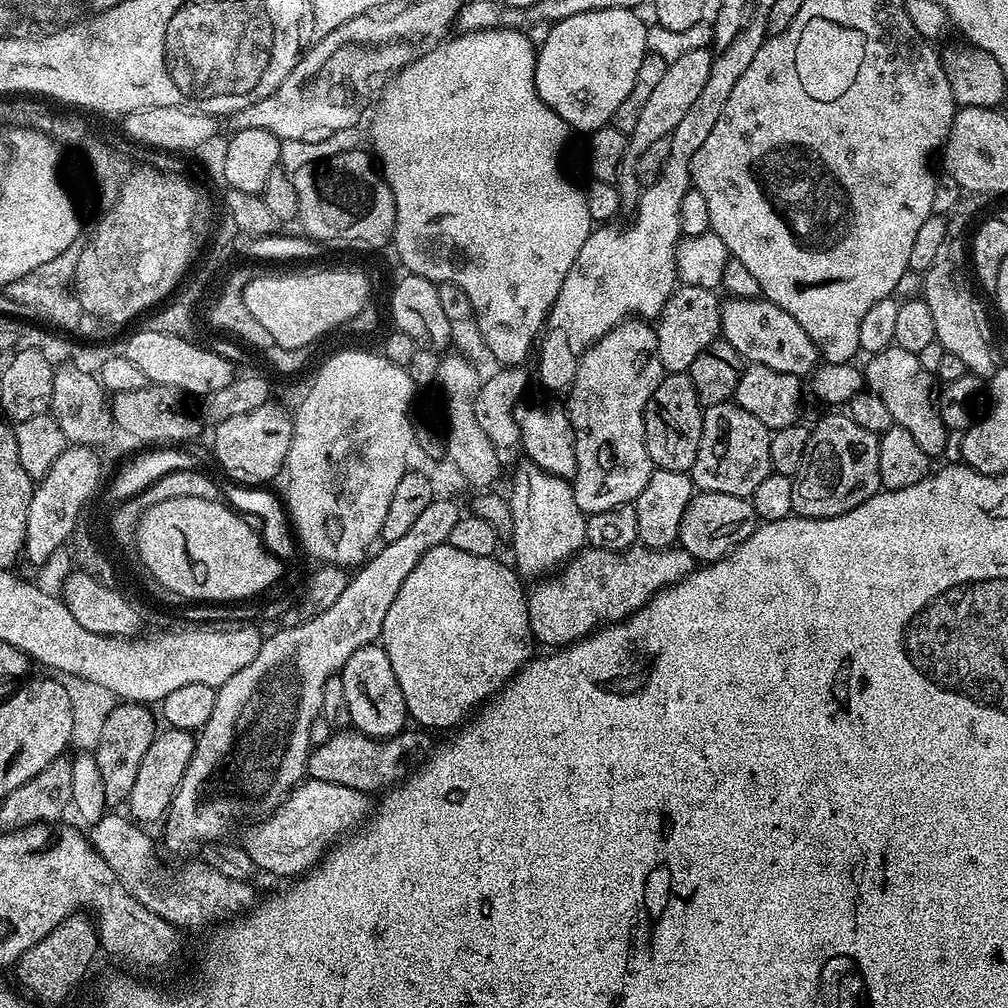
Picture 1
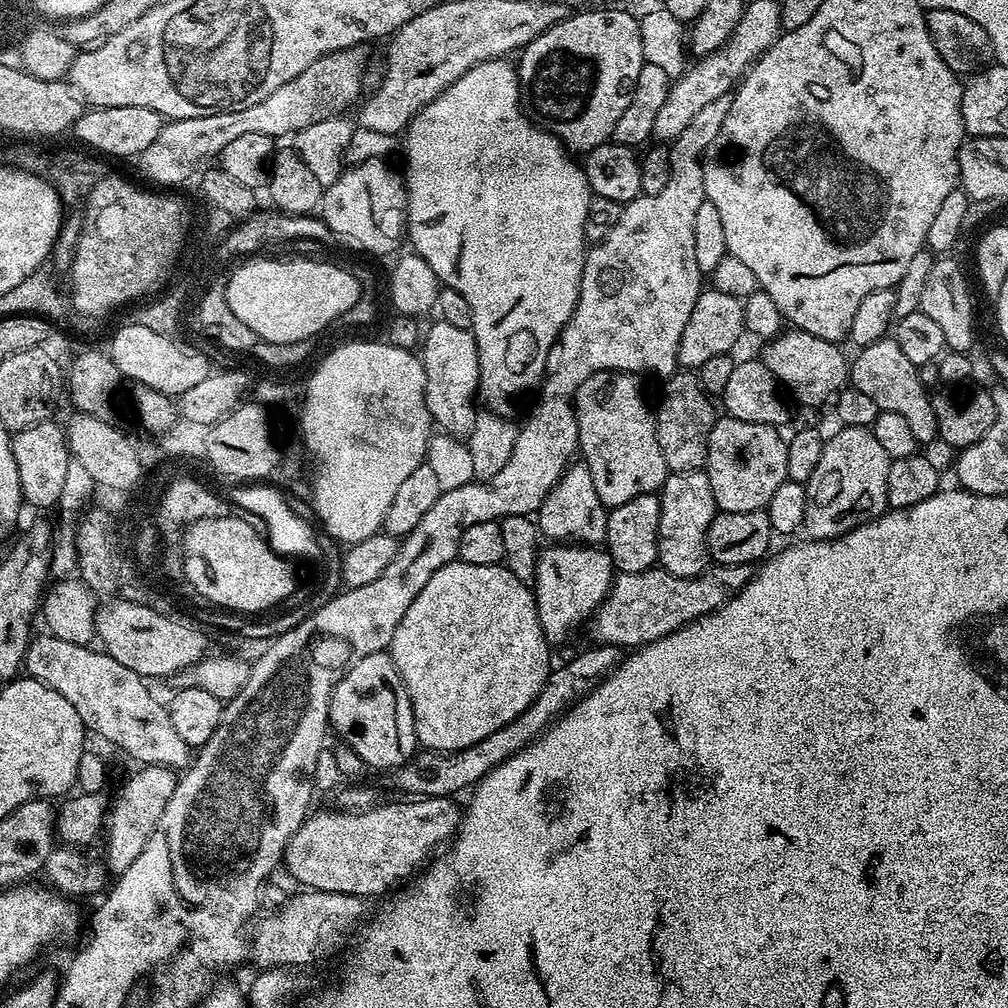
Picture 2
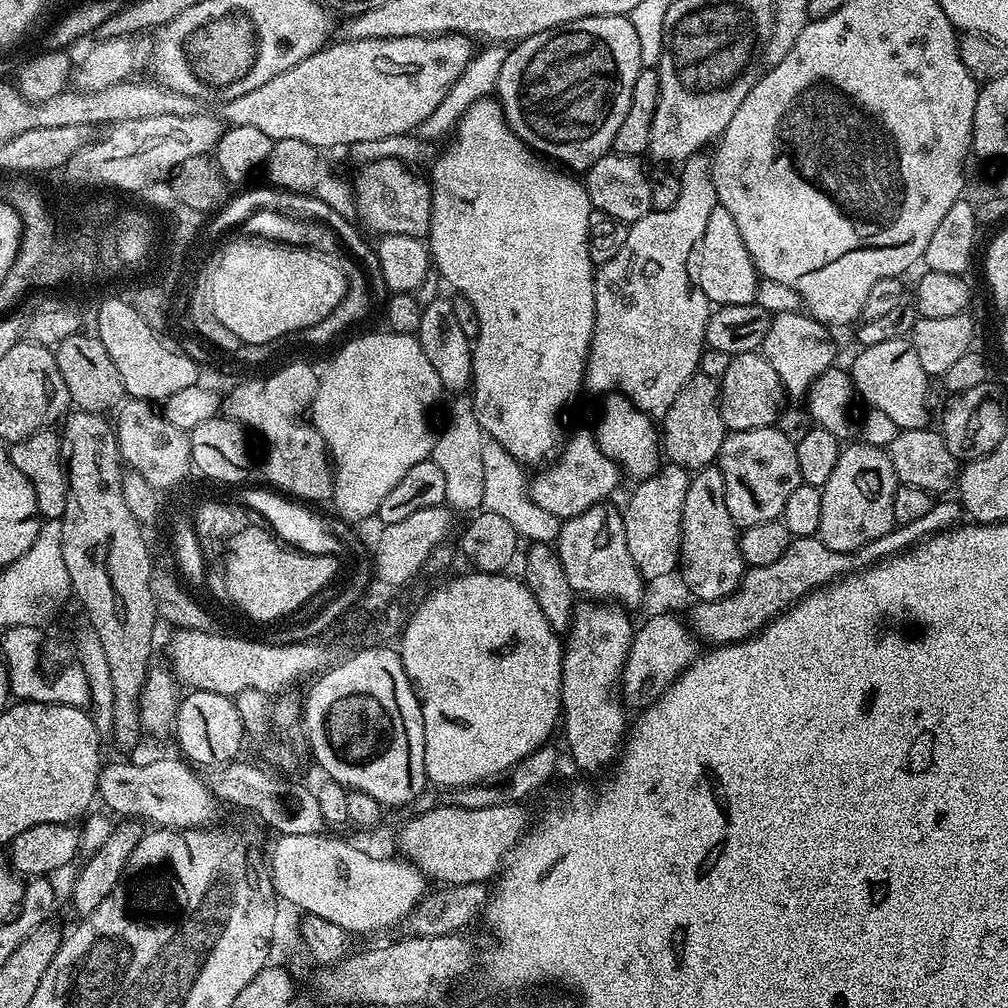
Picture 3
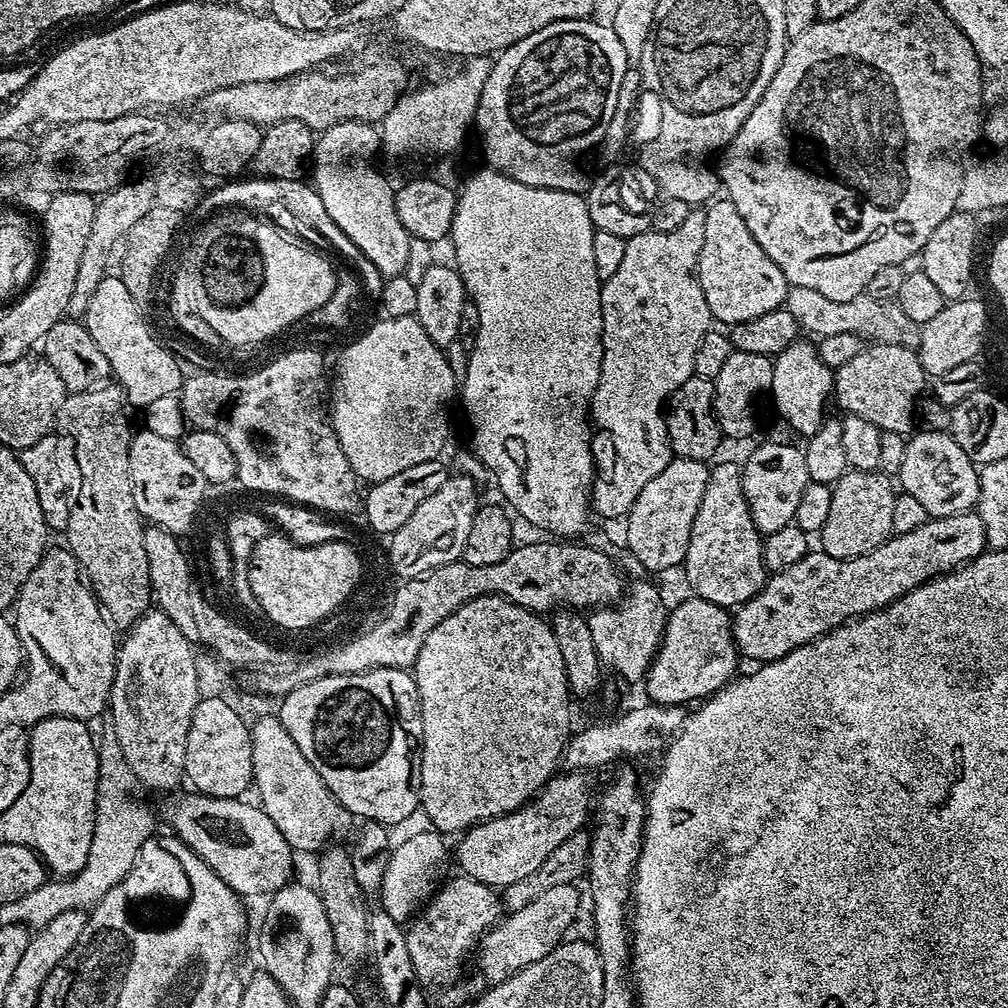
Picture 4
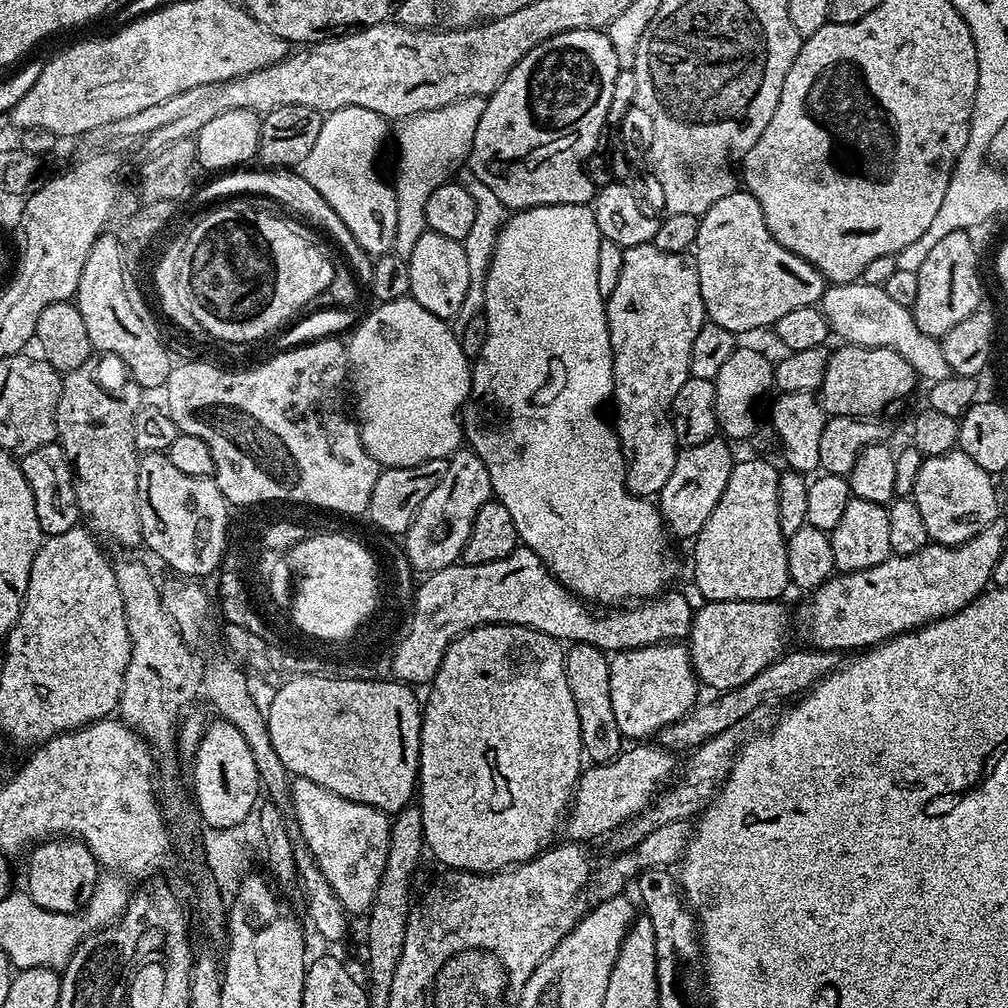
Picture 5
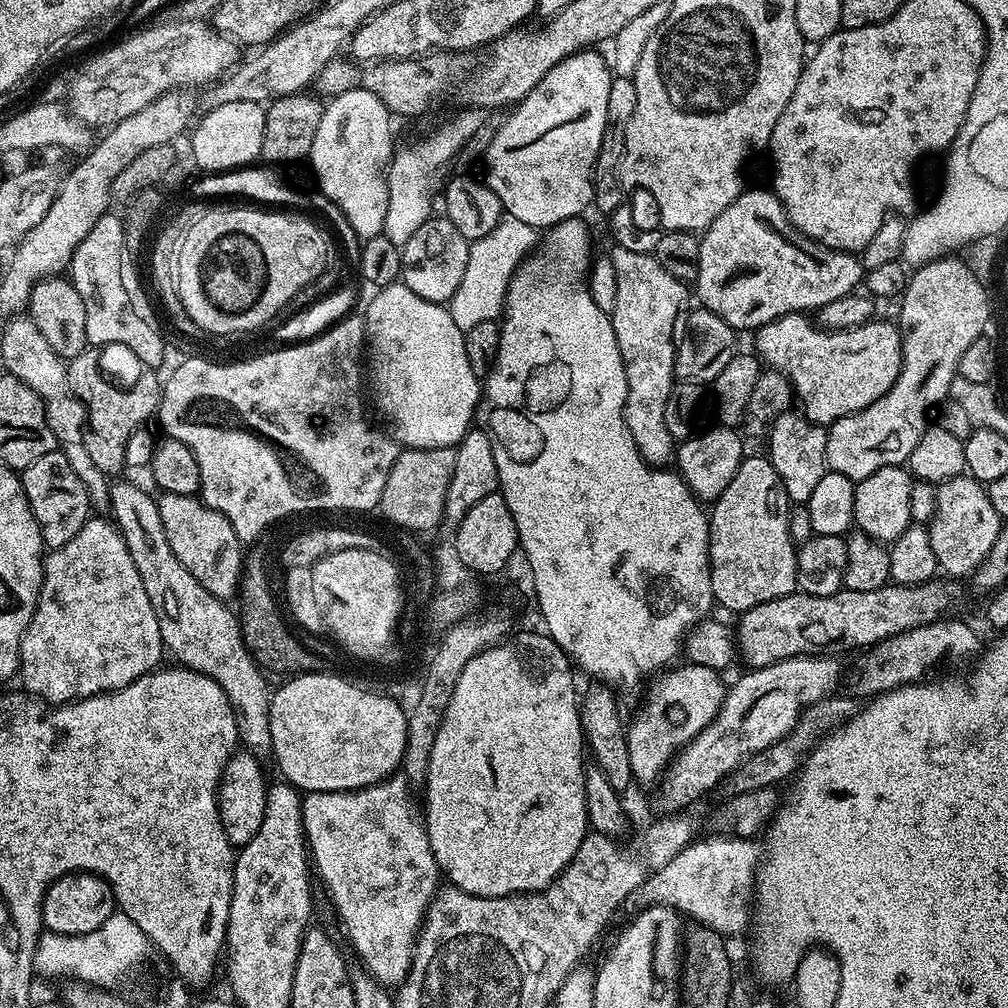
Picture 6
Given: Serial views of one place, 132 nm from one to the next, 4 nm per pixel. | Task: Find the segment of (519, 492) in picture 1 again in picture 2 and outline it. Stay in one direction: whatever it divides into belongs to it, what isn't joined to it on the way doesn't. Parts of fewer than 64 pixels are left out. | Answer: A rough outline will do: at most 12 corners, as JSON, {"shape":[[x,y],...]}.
{"shape":[[556,542],[536,558],[538,622],[564,644],[599,608],[614,569],[600,546]]}

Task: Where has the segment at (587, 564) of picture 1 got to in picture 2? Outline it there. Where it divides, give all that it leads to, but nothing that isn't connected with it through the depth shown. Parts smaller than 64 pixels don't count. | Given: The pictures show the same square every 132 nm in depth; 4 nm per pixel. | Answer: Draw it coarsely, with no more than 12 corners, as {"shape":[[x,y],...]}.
{"shape":[[747,564],[621,572],[593,641],[635,650],[721,608]]}

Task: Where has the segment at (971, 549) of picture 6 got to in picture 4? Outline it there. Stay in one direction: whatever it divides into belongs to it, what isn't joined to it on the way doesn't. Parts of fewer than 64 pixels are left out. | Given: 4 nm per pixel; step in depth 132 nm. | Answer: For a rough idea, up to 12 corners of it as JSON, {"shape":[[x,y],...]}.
{"shape":[[951,431],[907,437],[899,487],[929,517],[973,511],[976,463]]}

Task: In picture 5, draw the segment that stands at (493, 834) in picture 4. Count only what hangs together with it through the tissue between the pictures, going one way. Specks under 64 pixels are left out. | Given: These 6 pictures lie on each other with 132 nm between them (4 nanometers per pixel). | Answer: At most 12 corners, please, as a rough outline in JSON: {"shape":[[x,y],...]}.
{"shape":[[640,742],[581,771],[562,824],[607,837],[673,779],[675,755]]}

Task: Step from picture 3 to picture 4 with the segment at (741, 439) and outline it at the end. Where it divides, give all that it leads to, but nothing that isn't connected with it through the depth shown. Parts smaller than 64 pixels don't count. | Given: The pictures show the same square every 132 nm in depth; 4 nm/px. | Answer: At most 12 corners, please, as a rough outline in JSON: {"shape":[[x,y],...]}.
{"shape":[[760,444],[740,469],[762,534],[793,523],[803,447]]}

